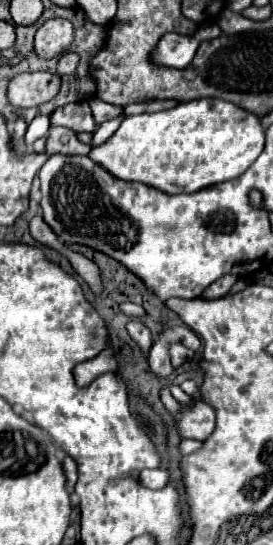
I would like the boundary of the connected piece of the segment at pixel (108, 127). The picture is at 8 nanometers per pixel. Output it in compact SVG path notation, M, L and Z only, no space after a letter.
M114 118L114 120L108 120L108 122L104 122L104 124L100 124L98 126L98 130L94 132L94 138L92 138L92 146L100 146L100 144L104 144L116 130L118 130L118 126L120 126L120 122L122 122L124 118Z

